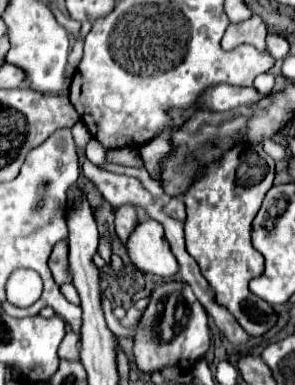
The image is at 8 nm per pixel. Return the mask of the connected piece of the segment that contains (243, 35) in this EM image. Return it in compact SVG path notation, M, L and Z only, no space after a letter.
M251 17L247 21L241 21L241 23L235 23L235 25L229 25L225 35L223 35L223 41L221 45L225 49L235 49L239 45L253 45L257 47L259 51L267 51L267 45L265 45L265 37L267 37L267 27L265 23L259 19L259 17Z

